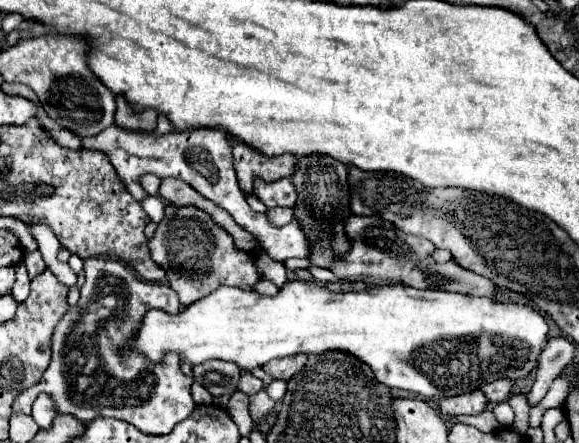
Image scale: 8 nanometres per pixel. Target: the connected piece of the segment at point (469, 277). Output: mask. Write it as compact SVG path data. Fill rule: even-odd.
M350 216L350 220L346 220L346 234L354 240L354 250L350 250L340 264L330 268L342 279L359 281L369 277L380 285L392 282L422 290L450 290L470 296L496 298L496 288L488 278L458 266L454 260L444 264L432 262L430 254L436 250L436 246L430 240L406 236L388 220L378 220L376 216Z

